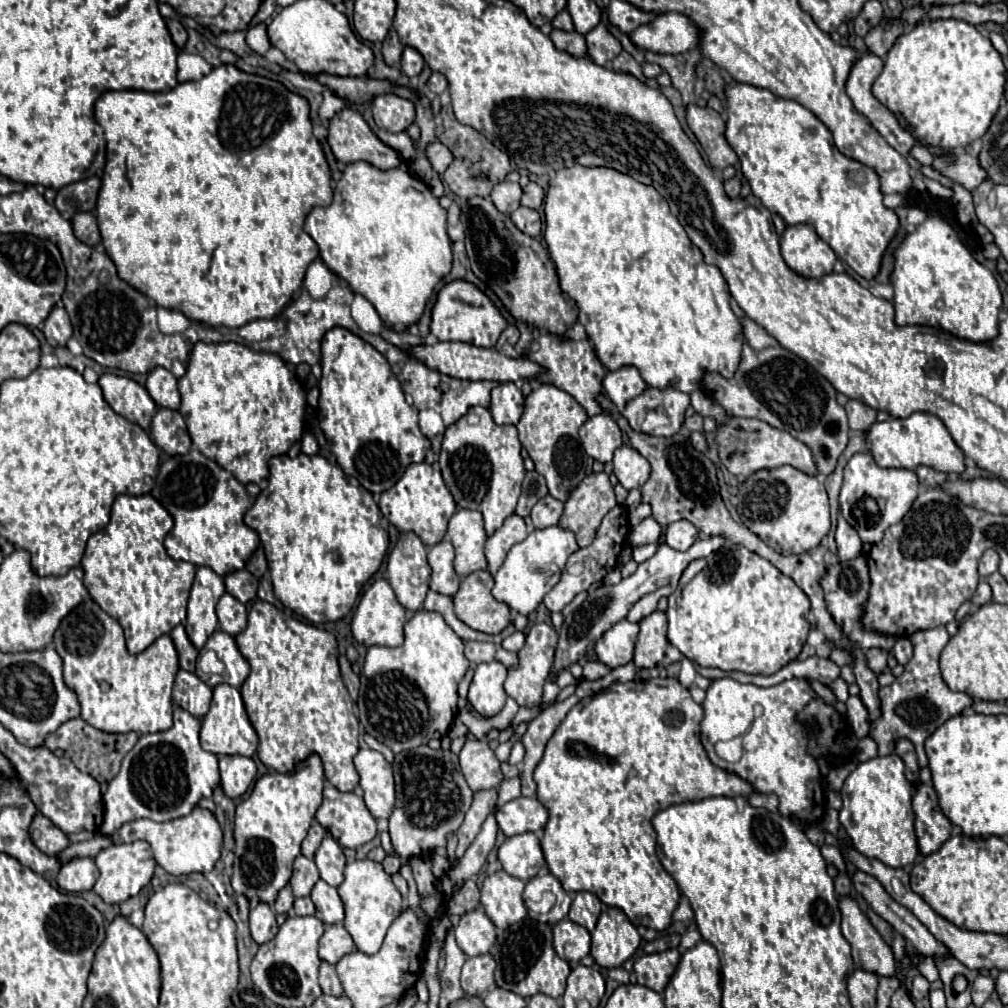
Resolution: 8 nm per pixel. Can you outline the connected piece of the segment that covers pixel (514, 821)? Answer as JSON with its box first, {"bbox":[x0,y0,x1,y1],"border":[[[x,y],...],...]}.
{"bbox":[497,797,549,837],"border":[[[517,797],[497,811],[499,829],[507,837],[521,835],[527,831],[539,831],[545,827],[547,819],[549,811],[535,797]]]}

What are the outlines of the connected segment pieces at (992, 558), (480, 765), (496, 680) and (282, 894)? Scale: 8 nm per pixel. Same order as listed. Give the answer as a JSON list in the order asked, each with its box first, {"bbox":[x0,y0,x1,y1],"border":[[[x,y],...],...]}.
[{"bbox":[979,549,999,577],"border":[[[987,549],[979,561],[979,575],[989,577],[999,567],[999,553],[995,549]]]},{"bbox":[459,737,503,793],"border":[[[473,737],[467,739],[459,753],[459,765],[473,793],[497,789],[503,783],[503,773],[499,767],[501,763],[487,741],[479,741]]]},{"bbox":[469,661,507,717],"border":[[[499,661],[481,663],[475,667],[475,675],[469,685],[469,701],[477,713],[493,717],[503,709],[507,699],[503,689],[505,679],[507,667]]]},{"bbox":[275,885,295,913],"border":[[[289,885],[283,887],[283,889],[279,891],[277,901],[275,901],[275,911],[277,911],[277,913],[289,913],[291,907],[293,907],[293,901],[295,901],[295,897],[293,897],[291,887],[289,887]]]}]

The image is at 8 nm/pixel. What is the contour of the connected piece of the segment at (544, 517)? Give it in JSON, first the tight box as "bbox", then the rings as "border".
{"bbox":[531,495,563,529],"border":[[[545,495],[543,499],[539,499],[531,511],[531,519],[533,519],[533,525],[537,529],[545,529],[545,527],[551,527],[559,521],[561,517],[561,511],[563,511],[563,503],[559,499],[553,499],[551,495]]]}

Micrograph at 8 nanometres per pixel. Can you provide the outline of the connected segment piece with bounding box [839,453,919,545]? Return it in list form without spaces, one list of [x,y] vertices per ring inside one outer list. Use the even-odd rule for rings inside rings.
[[[855,453],[849,459],[849,463],[845,465],[839,503],[841,503],[843,517],[849,521],[849,525],[853,525],[857,529],[861,541],[865,545],[873,545],[873,543],[881,541],[881,535],[889,525],[899,523],[905,517],[905,513],[909,511],[909,507],[913,505],[913,501],[917,497],[917,491],[919,491],[919,483],[917,483],[915,471],[909,471],[909,469],[883,469],[873,461],[871,453]],[[865,497],[873,497],[879,503],[879,521],[877,521],[877,525],[859,525],[859,521],[851,513],[853,505],[859,499],[865,499]]]

